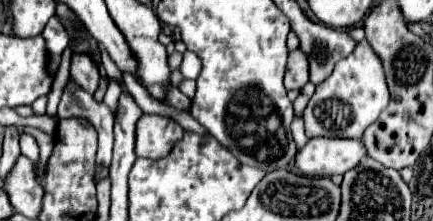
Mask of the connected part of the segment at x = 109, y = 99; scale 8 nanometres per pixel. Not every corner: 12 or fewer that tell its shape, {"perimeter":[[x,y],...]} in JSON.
{"perimeter":[[115,79],[109,81],[103,101],[115,111],[121,95],[121,85]]}

